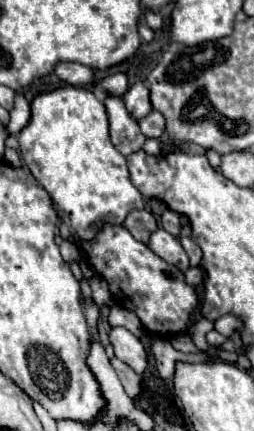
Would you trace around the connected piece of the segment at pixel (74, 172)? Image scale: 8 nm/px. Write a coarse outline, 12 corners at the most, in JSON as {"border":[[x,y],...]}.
{"border":[[34,97],[24,163],[76,235],[144,209],[106,107]]}

